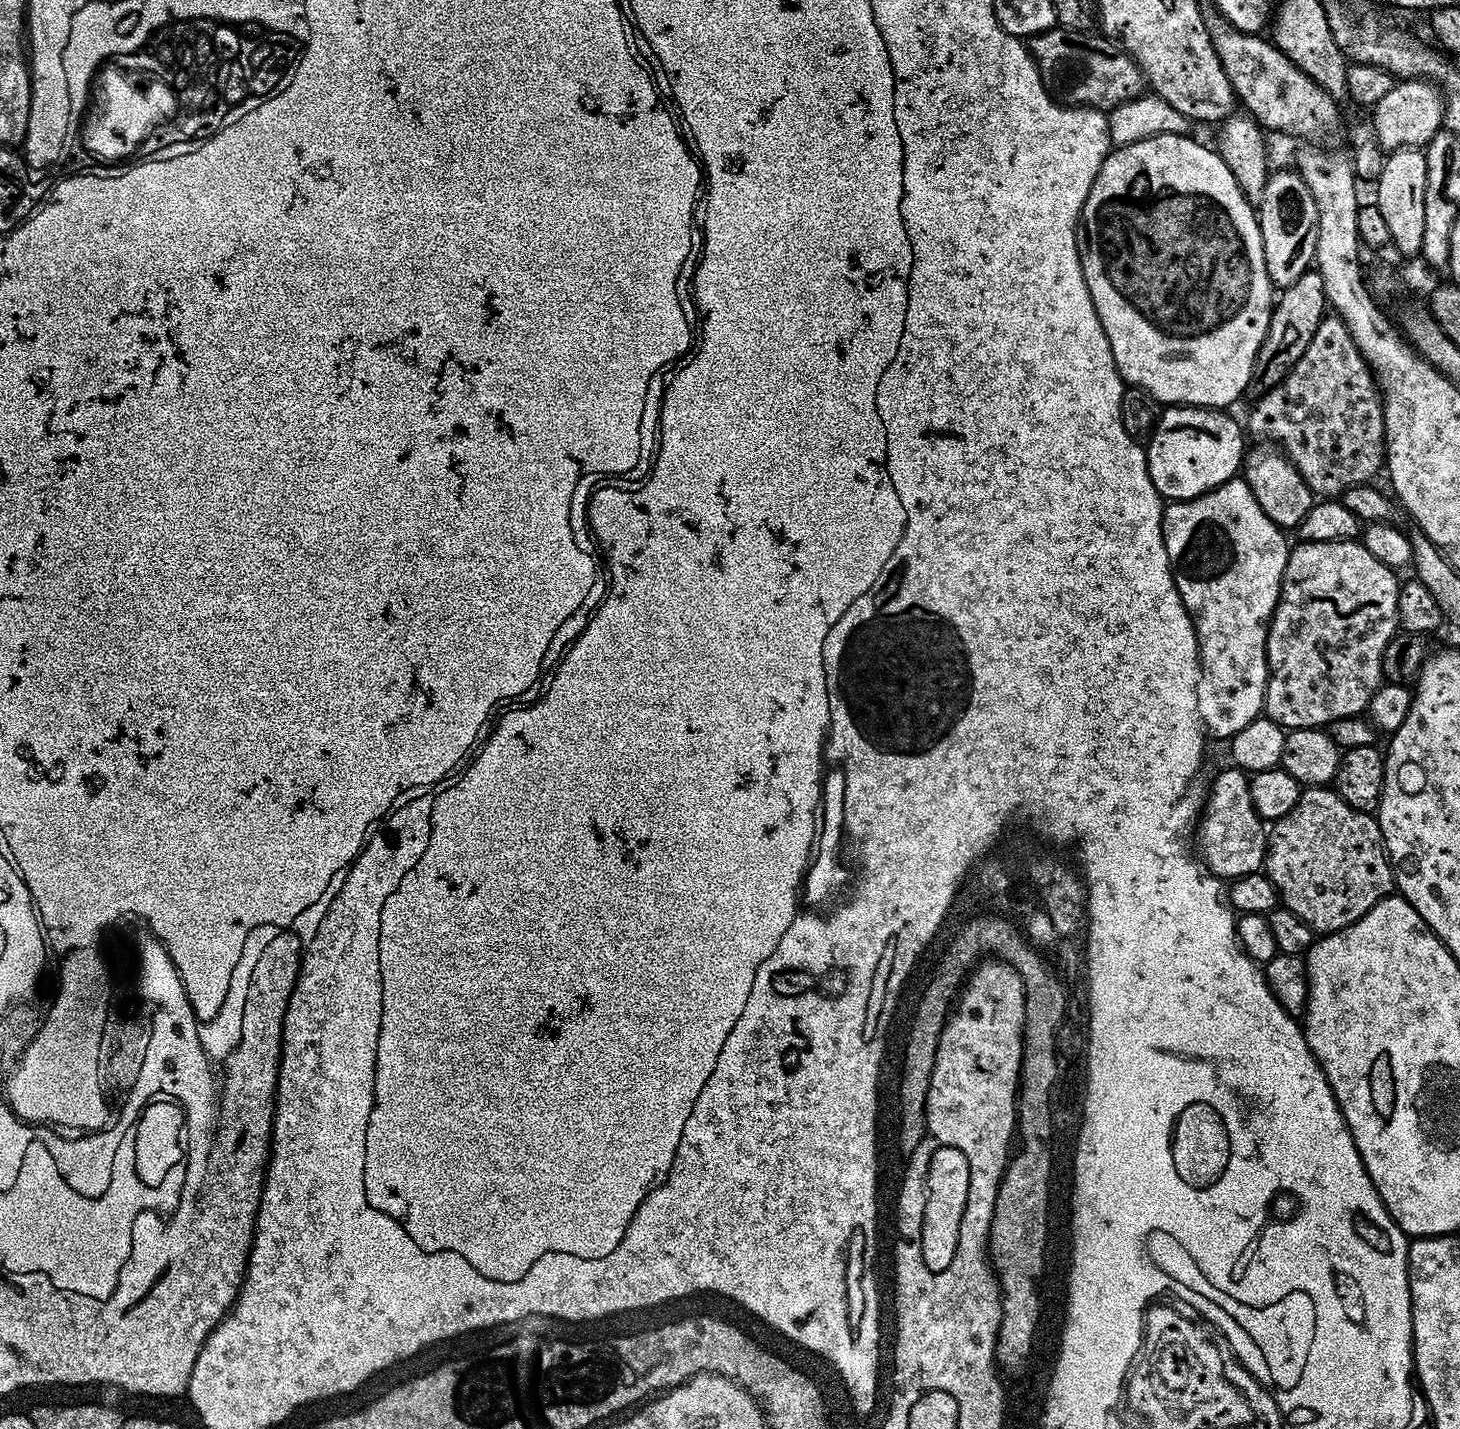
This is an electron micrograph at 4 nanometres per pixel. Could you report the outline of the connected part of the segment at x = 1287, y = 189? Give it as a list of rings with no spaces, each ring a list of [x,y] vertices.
[[[1291,171],[1269,175],[1264,200],[1258,206],[1266,262],[1272,283],[1280,290],[1294,286],[1315,265],[1320,237],[1318,202],[1314,202],[1314,194],[1299,171]]]

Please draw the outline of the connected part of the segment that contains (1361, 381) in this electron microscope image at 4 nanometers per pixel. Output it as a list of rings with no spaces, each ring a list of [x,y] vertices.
[[[1325,318],[1298,366],[1294,366],[1287,380],[1255,401],[1256,409],[1248,424],[1246,420],[1251,435],[1253,432],[1260,442],[1271,442],[1282,449],[1316,498],[1343,498],[1350,490],[1371,485],[1375,481],[1372,479],[1386,468],[1384,398],[1371,367],[1364,362],[1352,364],[1352,352],[1354,356],[1352,333],[1345,329],[1343,320]]]

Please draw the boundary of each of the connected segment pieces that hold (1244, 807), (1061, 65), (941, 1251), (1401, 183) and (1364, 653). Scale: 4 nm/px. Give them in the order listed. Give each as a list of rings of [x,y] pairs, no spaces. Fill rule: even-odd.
[[[1235,766],[1229,769],[1229,772],[1222,773],[1217,780],[1216,788],[1220,792],[1214,793],[1209,798],[1208,812],[1206,808],[1198,828],[1201,852],[1199,855],[1208,871],[1225,882],[1233,882],[1244,876],[1254,875],[1265,867],[1270,835],[1266,822],[1254,806],[1249,773]]]
[[[1057,26],[1035,37],[1031,41],[1030,51],[1041,72],[1072,99],[1069,101],[1073,105],[1111,110],[1127,100],[1137,100],[1146,88],[1146,77],[1140,71],[1139,64],[1107,35],[1096,35],[1092,32],[1072,32],[1069,28]]]
[[[938,1142],[938,1156],[932,1170],[932,1200],[928,1208],[926,1220],[926,1260],[934,1270],[940,1270],[942,1262],[954,1259],[960,1252],[962,1236],[960,1236],[960,1220],[967,1216],[967,1207],[974,1194],[975,1171],[971,1159],[962,1148],[950,1150],[946,1144]]]
[[[1402,148],[1385,159],[1382,178],[1375,185],[1375,207],[1382,210],[1382,218],[1390,225],[1390,234],[1398,242],[1405,258],[1419,257],[1426,238],[1426,186],[1428,185],[1428,158],[1423,151]]]
[[[1355,540],[1346,542],[1322,542],[1321,544],[1297,543],[1291,549],[1286,574],[1284,575],[1284,588],[1280,591],[1280,605],[1276,608],[1276,615],[1272,618],[1272,627],[1268,633],[1268,692],[1266,716],[1267,719],[1279,724],[1285,730],[1298,728],[1319,728],[1327,729],[1340,720],[1354,720],[1363,717],[1372,704],[1372,699],[1379,694],[1380,689],[1386,683],[1384,670],[1384,659],[1388,648],[1401,631],[1400,623],[1400,589],[1402,580],[1399,580],[1397,573],[1387,568],[1370,550],[1364,548],[1363,543]]]

